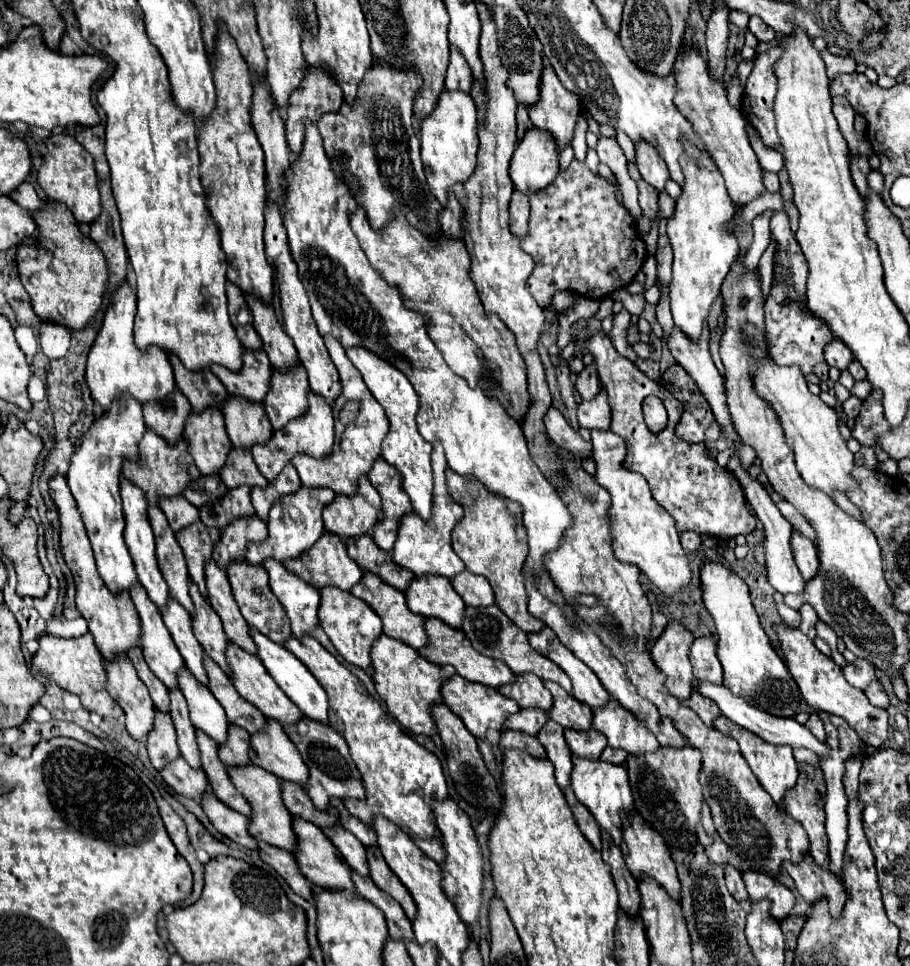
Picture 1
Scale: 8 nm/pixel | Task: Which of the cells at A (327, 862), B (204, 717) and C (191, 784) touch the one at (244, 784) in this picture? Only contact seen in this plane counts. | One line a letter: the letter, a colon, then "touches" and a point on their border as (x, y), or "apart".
A: touches (295, 835)
B: apart
C: apart

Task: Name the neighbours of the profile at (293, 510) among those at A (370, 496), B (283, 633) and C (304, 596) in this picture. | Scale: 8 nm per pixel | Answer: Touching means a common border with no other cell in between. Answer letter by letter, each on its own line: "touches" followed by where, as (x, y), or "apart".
A: touches (323, 512)
B: touches (251, 563)
C: touches (274, 559)

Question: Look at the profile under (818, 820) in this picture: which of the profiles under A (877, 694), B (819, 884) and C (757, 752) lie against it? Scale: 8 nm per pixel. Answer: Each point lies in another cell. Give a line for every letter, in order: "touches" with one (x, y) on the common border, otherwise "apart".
A: apart
B: touches (814, 860)
C: touches (792, 786)

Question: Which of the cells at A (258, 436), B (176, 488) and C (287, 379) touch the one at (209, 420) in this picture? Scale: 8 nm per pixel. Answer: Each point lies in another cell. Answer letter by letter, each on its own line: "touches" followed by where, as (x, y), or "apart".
A: touches (225, 428)
B: touches (191, 455)
C: apart

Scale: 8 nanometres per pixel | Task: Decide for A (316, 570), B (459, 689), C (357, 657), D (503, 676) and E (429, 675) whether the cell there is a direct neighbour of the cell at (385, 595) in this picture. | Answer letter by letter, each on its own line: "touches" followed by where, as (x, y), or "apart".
A: touches (358, 582)
B: apart
C: touches (370, 607)
D: touches (427, 634)
E: touches (400, 641)

